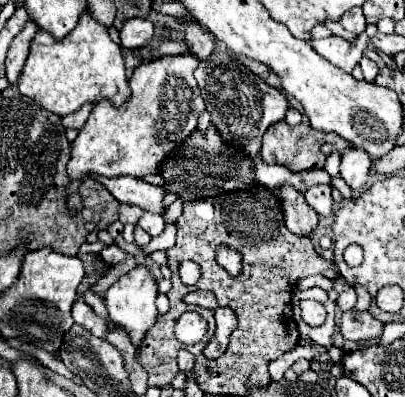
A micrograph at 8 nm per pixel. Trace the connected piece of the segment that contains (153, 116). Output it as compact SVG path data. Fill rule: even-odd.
M182 54L182 56L162 56L156 58L152 62L140 64L132 78L130 78L130 98L116 108L114 104L108 104L108 100L100 100L100 104L96 104L88 116L88 122L84 124L84 128L80 130L78 138L72 144L72 158L68 162L68 172L72 178L72 184L68 186L70 190L70 200L68 200L68 208L70 210L80 210L80 194L78 194L78 186L84 174L104 174L104 176L146 176L146 174L158 174L160 162L170 154L176 152L182 144L184 138L190 136L192 130L196 130L196 120L200 116L200 112L206 108L204 100L200 96L200 90L196 86L196 80L192 76L192 72L196 70L198 60L192 54Z

